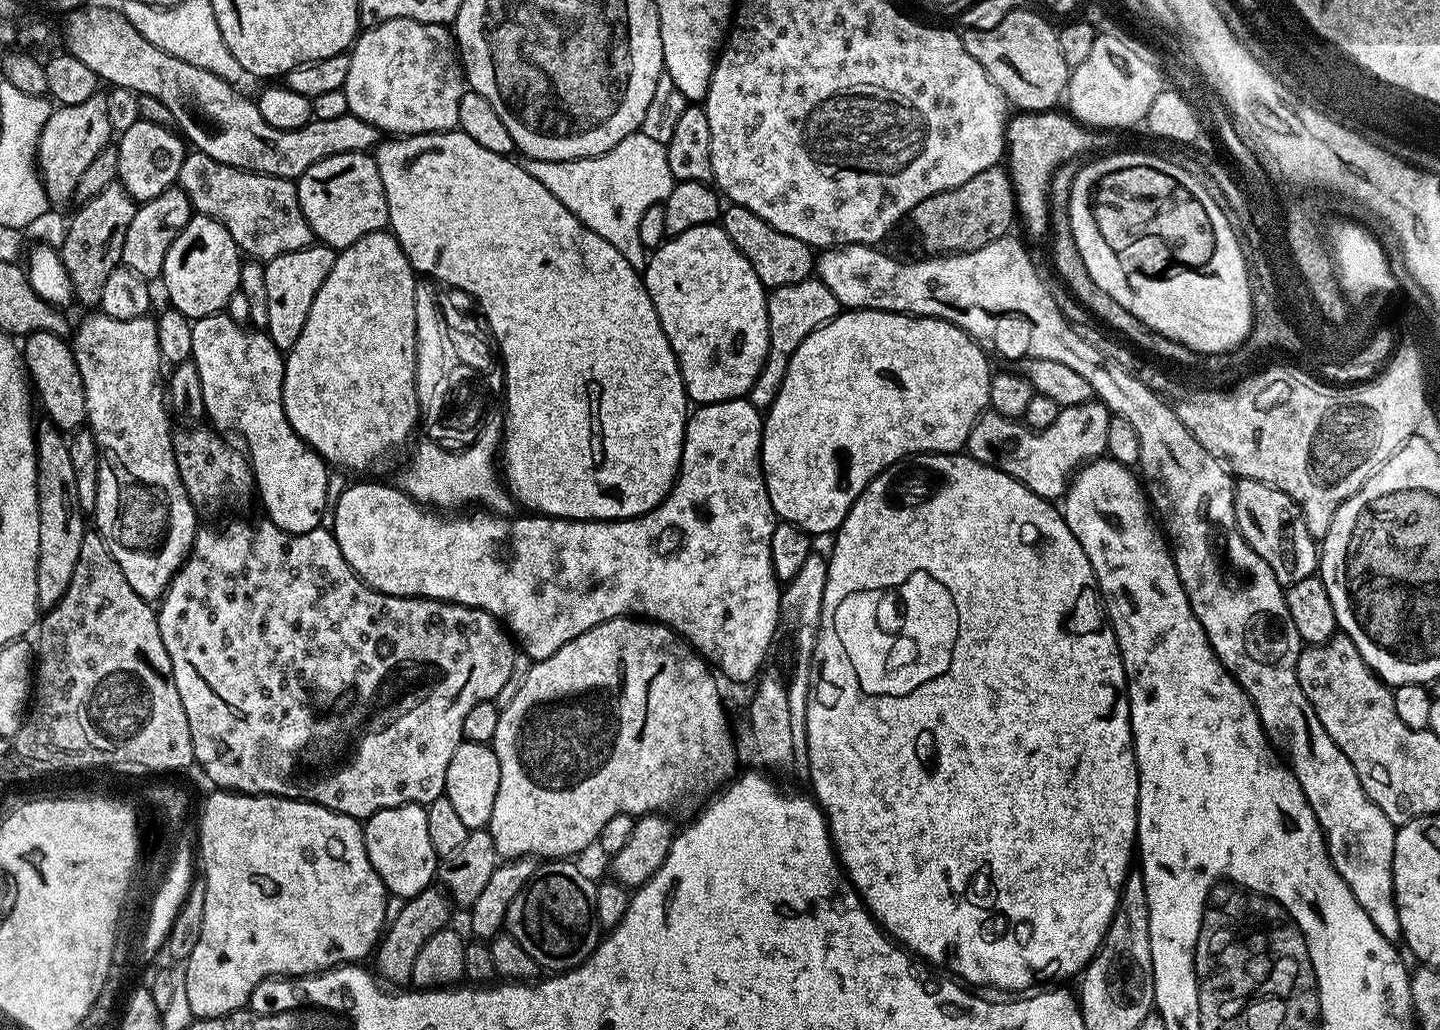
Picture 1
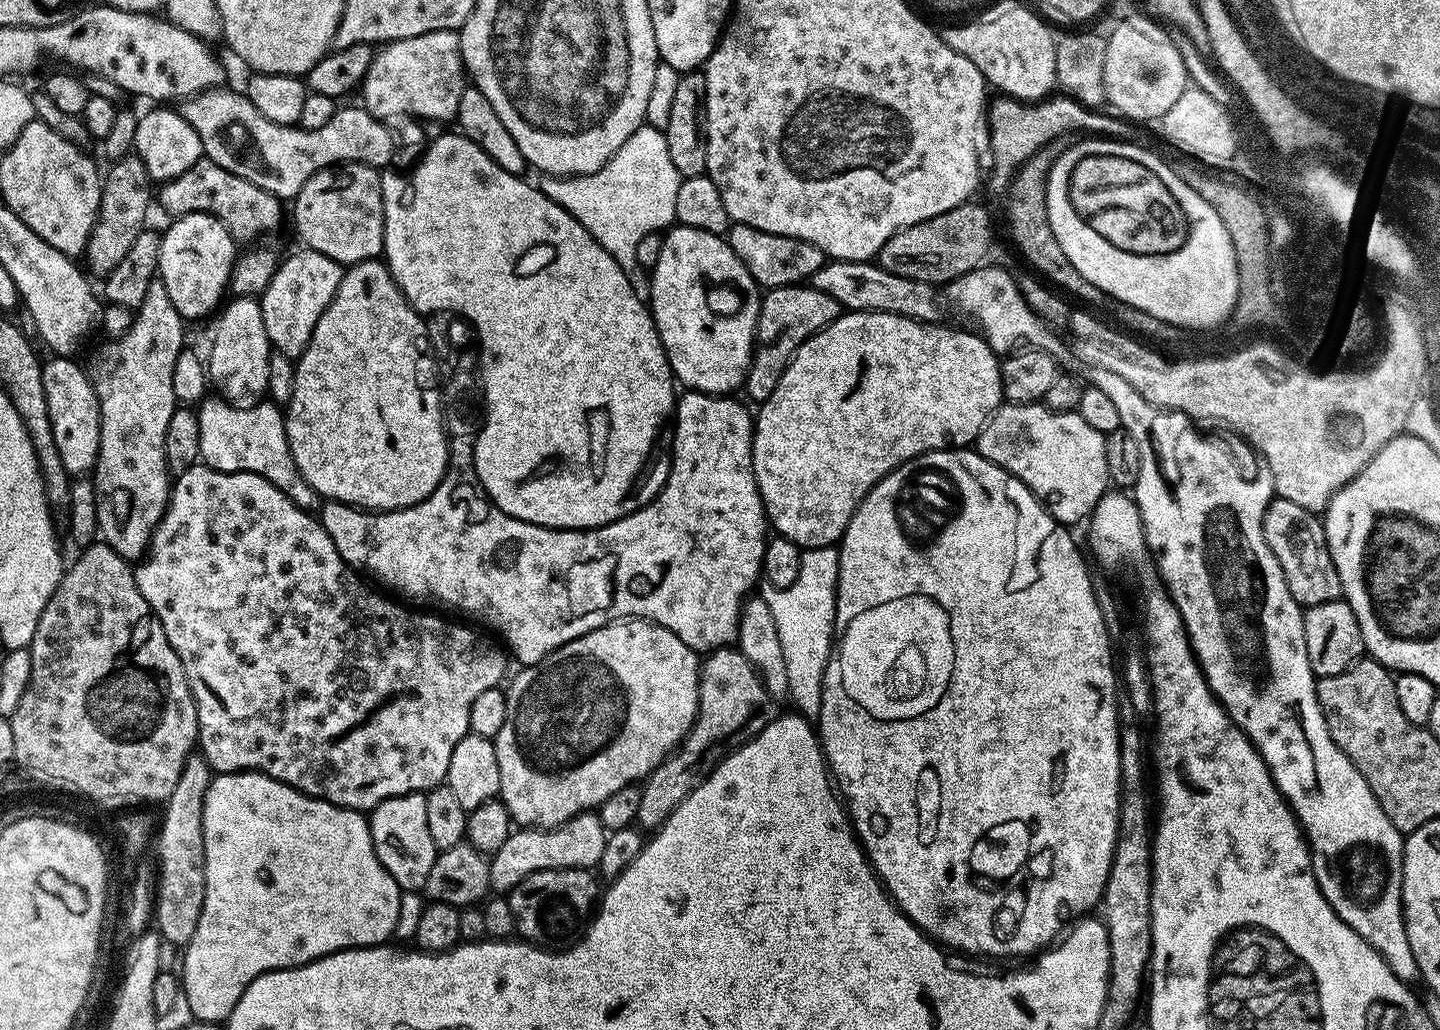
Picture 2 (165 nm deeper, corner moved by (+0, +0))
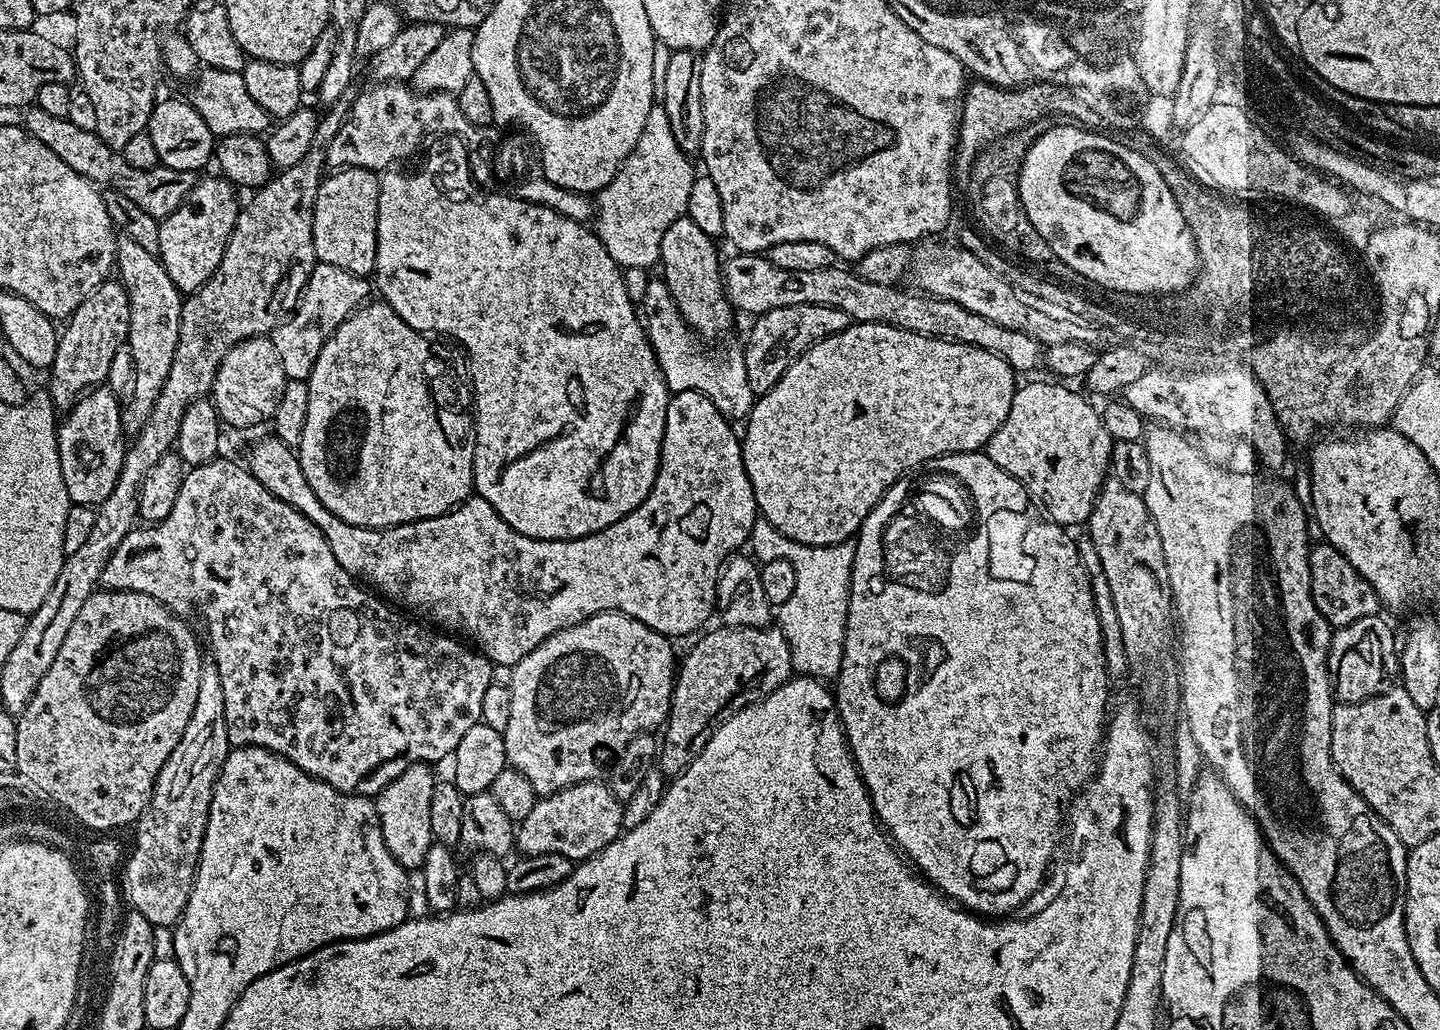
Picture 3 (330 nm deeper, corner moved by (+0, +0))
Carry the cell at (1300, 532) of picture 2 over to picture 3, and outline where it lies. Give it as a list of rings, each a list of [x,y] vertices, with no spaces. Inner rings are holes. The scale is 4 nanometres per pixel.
[[[1316,542],[1311,545],[1308,553],[1310,562],[1310,590],[1314,598],[1314,606],[1318,606],[1318,614],[1326,618],[1333,629],[1346,626],[1350,622],[1358,622],[1358,618],[1375,616],[1381,611],[1382,605],[1378,594],[1350,566],[1350,562],[1335,546],[1327,542]],[[1320,543],[1320,544],[1316,544]]]

